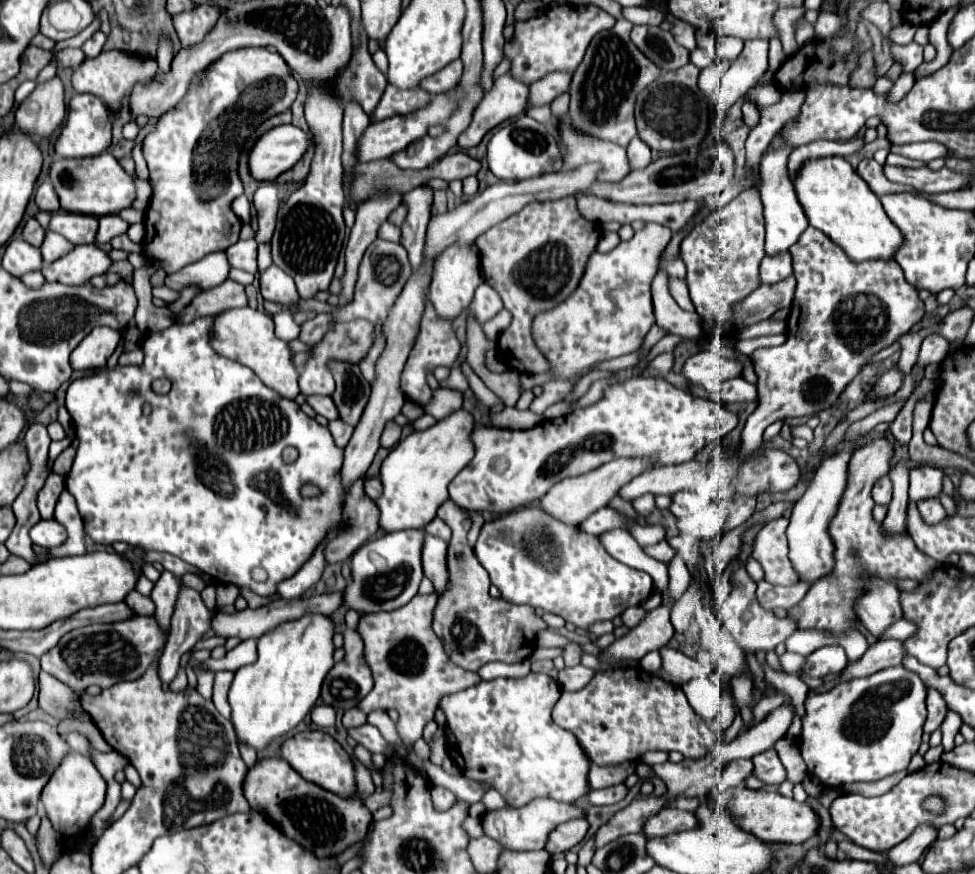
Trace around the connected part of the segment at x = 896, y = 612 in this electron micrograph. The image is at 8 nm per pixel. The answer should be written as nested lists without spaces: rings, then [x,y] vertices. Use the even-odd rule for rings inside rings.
[[[871,579],[865,595],[857,601],[857,613],[867,631],[881,639],[881,635],[903,617],[903,609],[899,605],[899,589],[885,581]]]

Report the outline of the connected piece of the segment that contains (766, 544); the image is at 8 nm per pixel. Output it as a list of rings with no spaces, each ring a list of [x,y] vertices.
[[[785,517],[769,521],[753,543],[753,559],[757,559],[765,571],[765,581],[771,585],[793,585],[799,577],[787,557],[787,529]]]

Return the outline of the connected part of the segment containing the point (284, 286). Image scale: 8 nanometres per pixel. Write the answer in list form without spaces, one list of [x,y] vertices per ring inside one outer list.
[[[271,265],[261,273],[261,295],[267,301],[279,303],[291,303],[299,299],[293,279],[277,265]]]

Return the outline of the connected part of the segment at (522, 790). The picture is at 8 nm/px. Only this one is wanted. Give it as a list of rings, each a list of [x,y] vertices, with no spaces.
[[[529,673],[519,679],[479,681],[469,689],[443,697],[443,701],[439,701],[439,707],[447,717],[445,735],[449,743],[449,757],[469,779],[491,783],[511,807],[523,807],[537,797],[551,797],[563,803],[585,797],[589,789],[589,761],[577,739],[569,731],[555,725],[551,719],[551,711],[559,697],[561,689],[557,681],[545,673]]]

